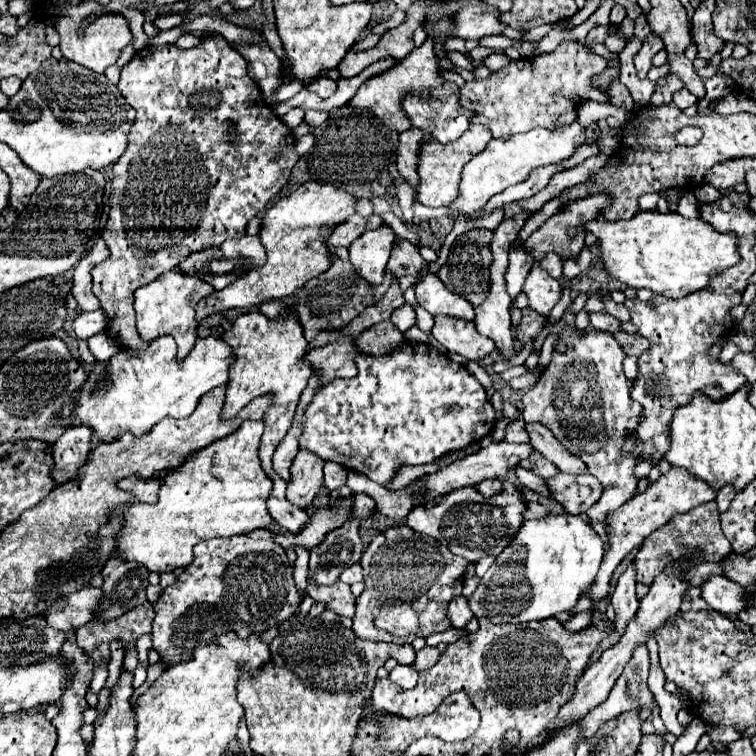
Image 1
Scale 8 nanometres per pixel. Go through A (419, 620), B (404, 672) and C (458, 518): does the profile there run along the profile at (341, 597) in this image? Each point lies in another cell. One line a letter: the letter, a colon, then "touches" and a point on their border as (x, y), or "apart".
A: touches (354, 608)
B: apart
C: apart

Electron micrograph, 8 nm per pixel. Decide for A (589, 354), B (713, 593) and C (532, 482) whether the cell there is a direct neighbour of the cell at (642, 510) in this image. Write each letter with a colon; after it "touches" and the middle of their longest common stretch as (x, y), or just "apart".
A: touches (618, 509)
B: apart
C: apart

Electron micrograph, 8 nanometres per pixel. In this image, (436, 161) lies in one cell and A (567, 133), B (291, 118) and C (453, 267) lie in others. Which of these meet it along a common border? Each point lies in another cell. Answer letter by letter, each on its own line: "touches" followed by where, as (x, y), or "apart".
A: touches (463, 169)
B: apart
C: apart

